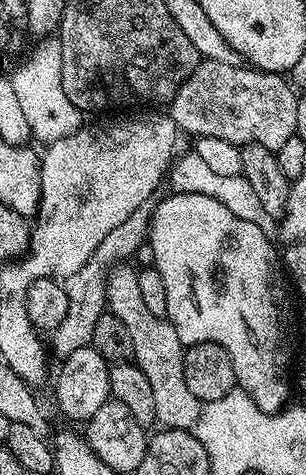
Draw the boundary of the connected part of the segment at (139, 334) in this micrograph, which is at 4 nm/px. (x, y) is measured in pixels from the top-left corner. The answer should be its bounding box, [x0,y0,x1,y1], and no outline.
[107,263,201,430]

